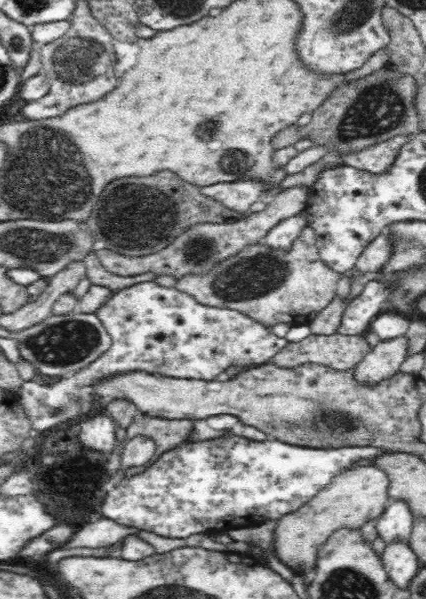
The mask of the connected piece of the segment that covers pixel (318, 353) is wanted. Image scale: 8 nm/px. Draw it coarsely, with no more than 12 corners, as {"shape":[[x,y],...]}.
{"shape":[[316,335],[290,342],[278,367],[317,363],[346,371],[372,348],[362,335]]}

